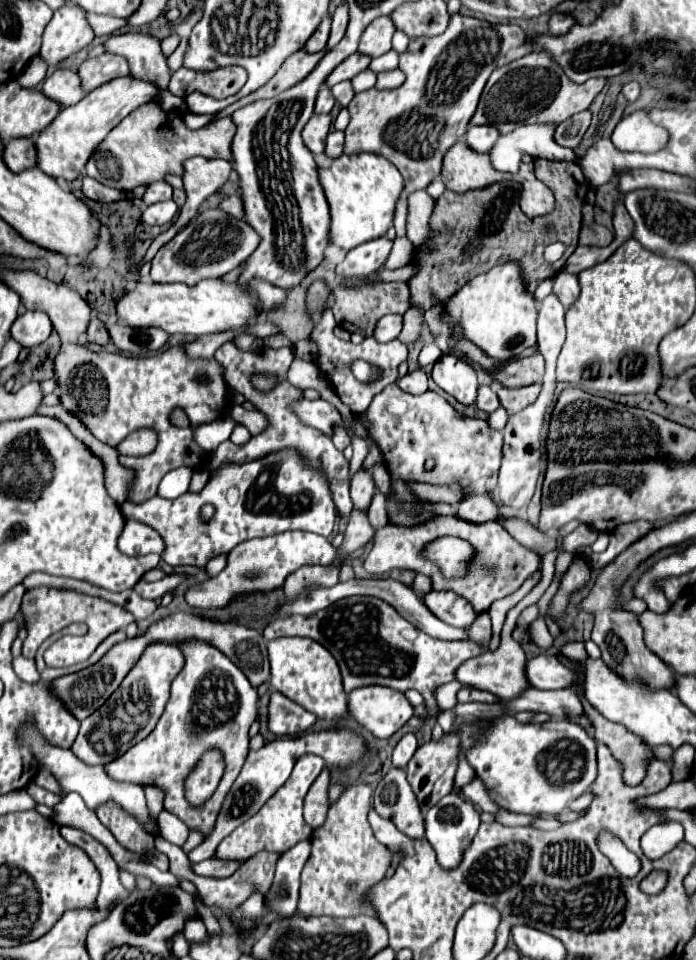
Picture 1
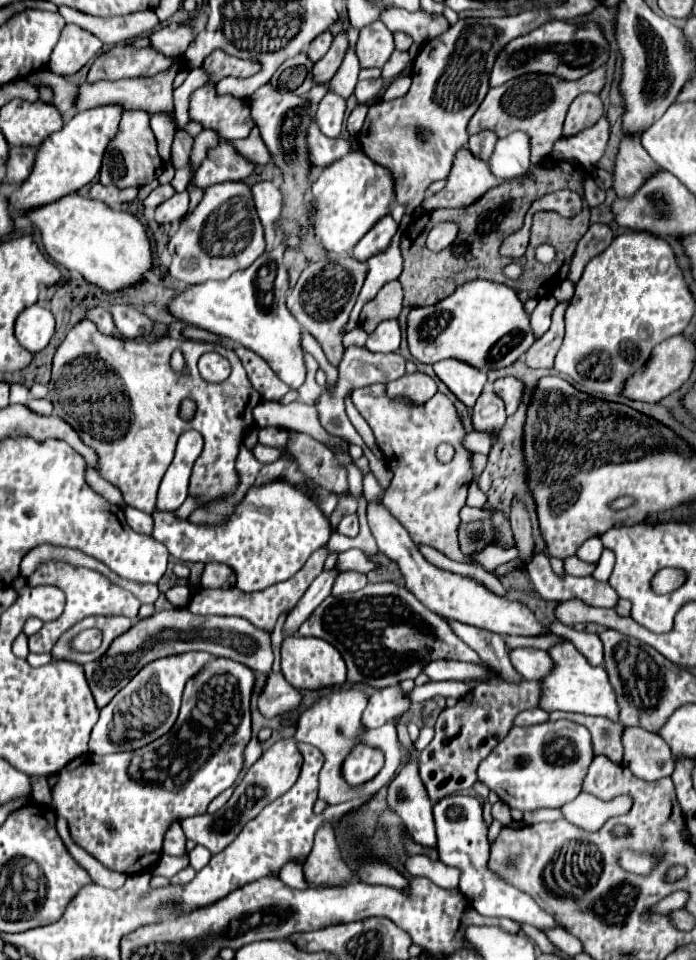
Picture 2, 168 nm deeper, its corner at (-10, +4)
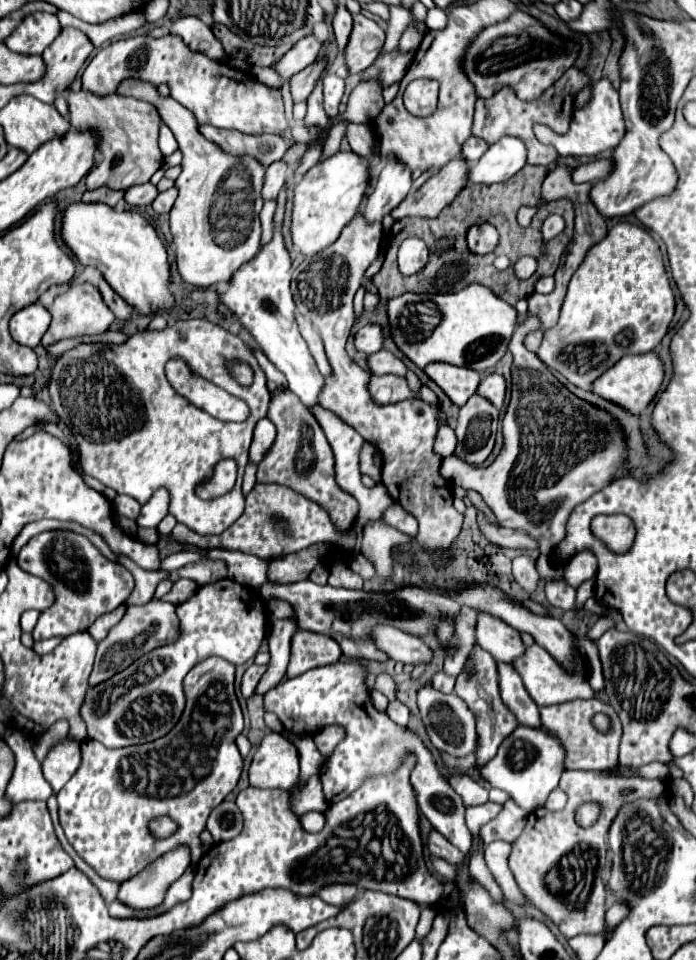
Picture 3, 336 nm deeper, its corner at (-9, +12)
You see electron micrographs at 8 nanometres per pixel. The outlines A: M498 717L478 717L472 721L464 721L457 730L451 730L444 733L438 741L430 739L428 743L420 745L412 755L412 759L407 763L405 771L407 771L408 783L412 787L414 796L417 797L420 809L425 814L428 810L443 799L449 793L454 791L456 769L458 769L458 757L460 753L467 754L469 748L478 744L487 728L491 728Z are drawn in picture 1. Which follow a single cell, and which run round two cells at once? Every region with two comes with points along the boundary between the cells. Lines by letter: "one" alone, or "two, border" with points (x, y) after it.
A: one

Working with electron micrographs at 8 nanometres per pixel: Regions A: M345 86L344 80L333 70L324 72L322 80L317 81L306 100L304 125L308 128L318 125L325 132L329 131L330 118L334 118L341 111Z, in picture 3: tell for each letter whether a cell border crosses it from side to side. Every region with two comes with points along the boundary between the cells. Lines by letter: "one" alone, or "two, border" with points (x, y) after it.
A: two, border (322, 80), (323, 109), (329, 118)

